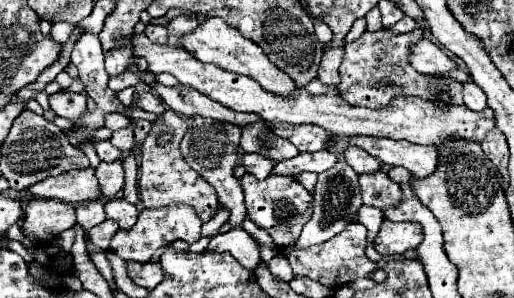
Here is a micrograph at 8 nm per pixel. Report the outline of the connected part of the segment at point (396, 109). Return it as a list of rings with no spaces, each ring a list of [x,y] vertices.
[[[133,37],[133,53],[135,57],[145,57],[149,63],[151,73],[171,73],[177,77],[179,83],[195,87],[199,93],[207,95],[209,99],[231,107],[233,111],[247,111],[257,113],[267,121],[283,121],[291,125],[303,125],[311,123],[317,127],[323,127],[329,135],[335,137],[353,137],[353,135],[373,135],[373,137],[389,137],[389,139],[405,139],[419,145],[439,145],[451,139],[467,139],[467,141],[479,141],[485,139],[487,131],[495,127],[495,115],[491,109],[485,111],[469,111],[467,107],[457,105],[441,105],[433,101],[425,101],[419,97],[397,97],[387,107],[381,109],[365,109],[365,107],[353,107],[347,101],[343,101],[339,95],[325,97],[325,95],[311,95],[305,89],[297,91],[291,99],[271,95],[259,87],[257,81],[235,75],[231,71],[223,71],[217,65],[205,65],[199,63],[195,57],[191,57],[185,49],[175,49],[167,45],[155,45],[147,37]]]

